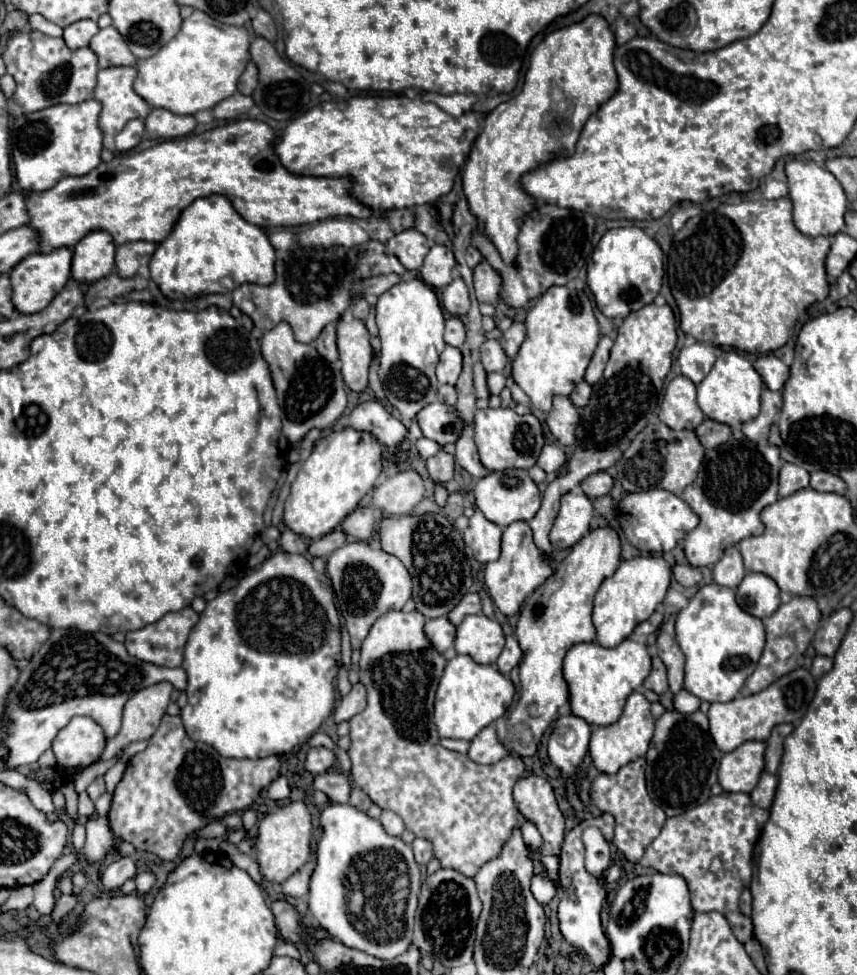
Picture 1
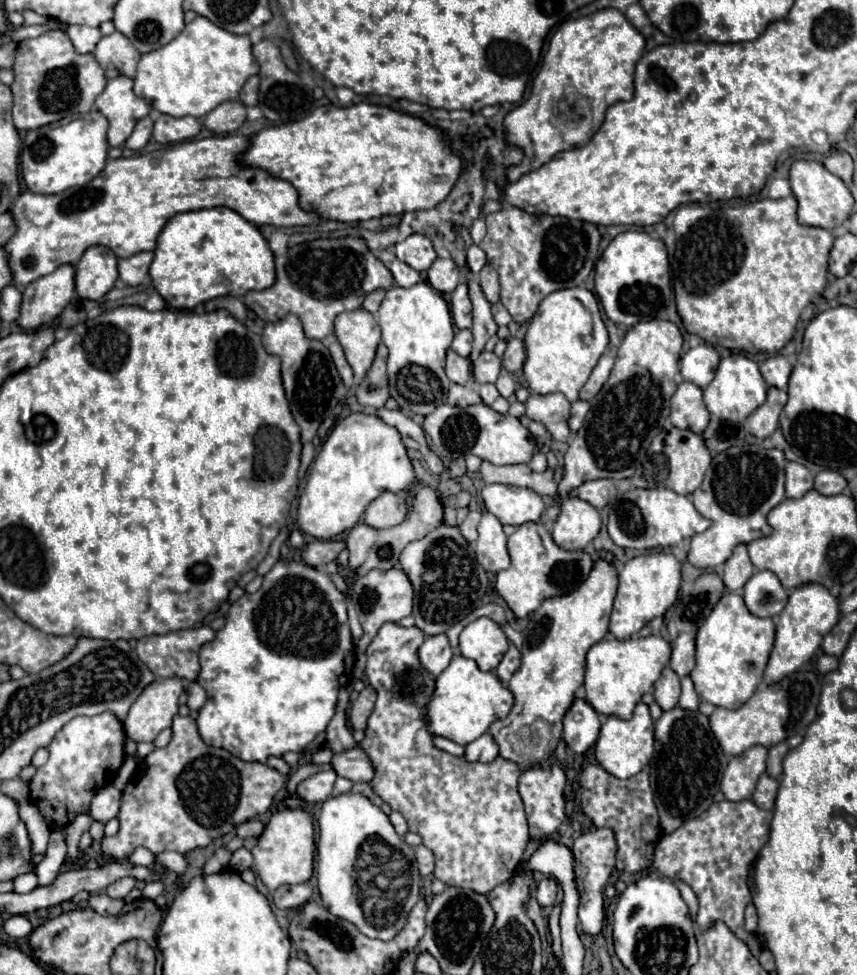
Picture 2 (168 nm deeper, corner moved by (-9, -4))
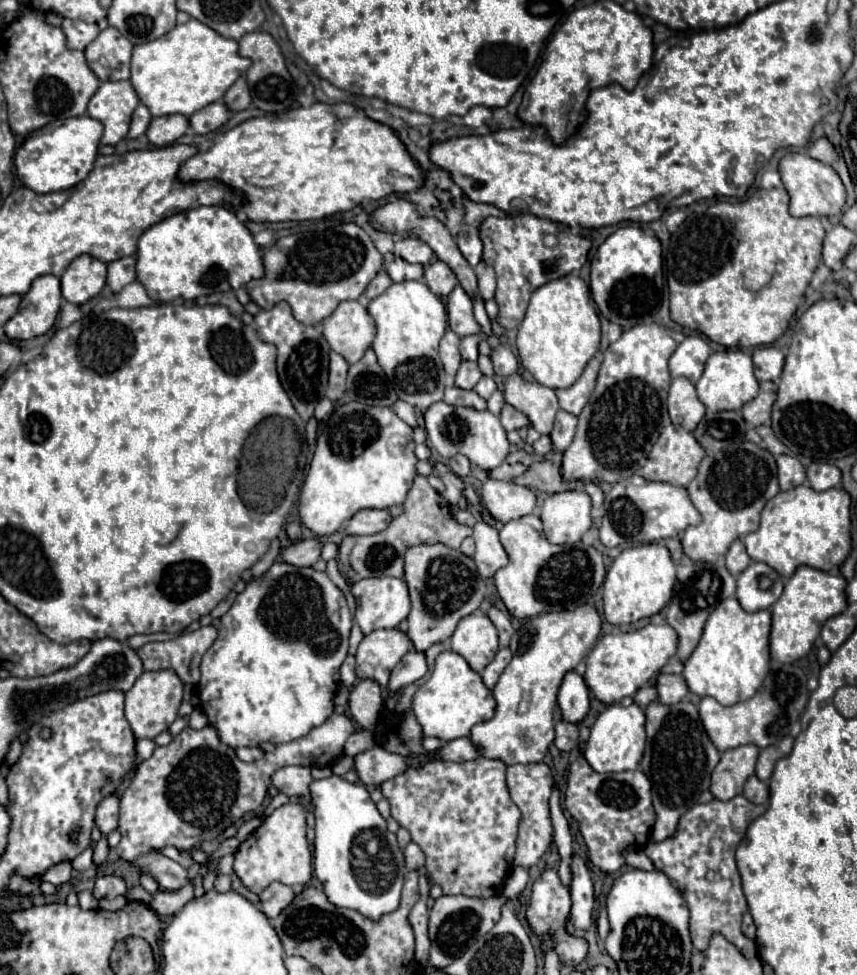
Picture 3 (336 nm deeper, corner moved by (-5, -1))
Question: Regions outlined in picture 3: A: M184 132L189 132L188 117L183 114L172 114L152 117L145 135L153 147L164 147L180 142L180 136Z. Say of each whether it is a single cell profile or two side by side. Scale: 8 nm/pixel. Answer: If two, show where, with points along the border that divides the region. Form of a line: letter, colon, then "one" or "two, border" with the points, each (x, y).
A: one

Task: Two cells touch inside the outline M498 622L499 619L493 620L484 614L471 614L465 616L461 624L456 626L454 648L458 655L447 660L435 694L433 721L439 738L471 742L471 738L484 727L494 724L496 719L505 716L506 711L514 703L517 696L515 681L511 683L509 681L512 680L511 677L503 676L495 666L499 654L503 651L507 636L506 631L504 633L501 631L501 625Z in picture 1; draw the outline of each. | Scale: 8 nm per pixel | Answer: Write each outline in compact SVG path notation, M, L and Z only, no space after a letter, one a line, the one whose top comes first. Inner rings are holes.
M484 614L464 617L456 626L455 651L468 655L481 665L495 665L506 643L506 631L501 631L499 619L490 619Z
M458 654L447 660L435 694L433 721L439 738L471 742L479 731L505 716L517 696L517 685L503 676L495 665L475 663L468 655Z

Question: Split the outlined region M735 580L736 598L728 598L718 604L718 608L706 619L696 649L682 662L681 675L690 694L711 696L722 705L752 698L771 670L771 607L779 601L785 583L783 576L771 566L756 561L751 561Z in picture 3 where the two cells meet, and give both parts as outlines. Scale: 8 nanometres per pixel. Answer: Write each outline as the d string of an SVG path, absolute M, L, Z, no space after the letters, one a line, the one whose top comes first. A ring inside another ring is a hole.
M751 561L736 577L736 599L746 612L771 609L783 594L784 579L764 562Z
M736 598L720 602L706 619L696 649L682 662L681 675L685 678L690 694L711 696L722 705L752 698L772 667L769 646L771 621L771 609L750 613L741 608Z

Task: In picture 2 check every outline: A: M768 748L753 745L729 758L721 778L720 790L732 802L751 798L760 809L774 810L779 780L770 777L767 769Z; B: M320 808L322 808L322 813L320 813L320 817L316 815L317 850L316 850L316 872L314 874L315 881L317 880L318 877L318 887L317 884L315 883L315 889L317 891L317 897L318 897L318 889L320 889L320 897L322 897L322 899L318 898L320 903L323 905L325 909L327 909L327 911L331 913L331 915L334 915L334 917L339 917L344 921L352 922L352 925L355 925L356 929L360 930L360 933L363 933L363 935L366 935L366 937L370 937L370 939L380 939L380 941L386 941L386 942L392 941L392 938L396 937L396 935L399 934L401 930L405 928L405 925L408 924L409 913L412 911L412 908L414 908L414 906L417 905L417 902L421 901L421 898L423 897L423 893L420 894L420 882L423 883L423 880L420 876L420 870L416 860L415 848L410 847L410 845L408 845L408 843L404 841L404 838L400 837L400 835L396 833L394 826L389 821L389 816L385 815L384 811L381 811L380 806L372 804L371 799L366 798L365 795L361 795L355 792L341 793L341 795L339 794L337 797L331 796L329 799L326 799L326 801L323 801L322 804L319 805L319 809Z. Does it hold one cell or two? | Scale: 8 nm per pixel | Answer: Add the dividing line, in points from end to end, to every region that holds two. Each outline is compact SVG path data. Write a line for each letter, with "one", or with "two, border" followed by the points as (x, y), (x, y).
A: two, border (765, 772), (756, 782), (751, 798)
B: one

